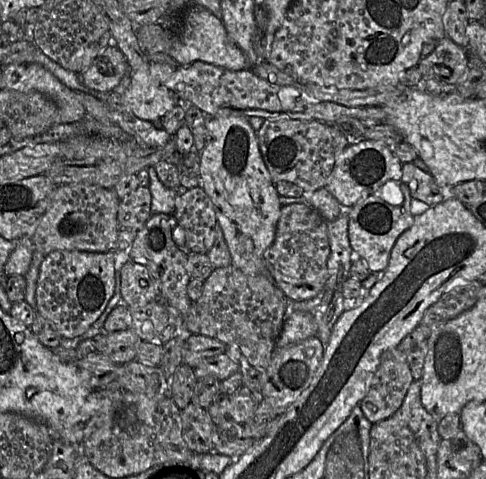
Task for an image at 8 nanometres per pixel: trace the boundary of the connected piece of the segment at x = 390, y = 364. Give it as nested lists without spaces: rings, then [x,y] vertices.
[[[398,347],[391,348],[382,355],[367,394],[358,406],[372,424],[388,419],[402,405],[413,381],[404,353]]]

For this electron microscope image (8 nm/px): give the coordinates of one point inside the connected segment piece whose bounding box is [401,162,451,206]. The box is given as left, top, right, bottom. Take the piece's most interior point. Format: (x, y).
(422, 186)

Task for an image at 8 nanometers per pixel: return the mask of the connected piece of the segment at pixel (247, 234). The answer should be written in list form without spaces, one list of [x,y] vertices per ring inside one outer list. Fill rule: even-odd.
[[[243,116],[208,117],[206,126],[211,134],[211,140],[200,152],[197,171],[200,187],[204,189],[214,205],[217,222],[231,255],[231,265],[247,275],[266,275],[270,278],[263,255],[274,241],[282,205],[262,158],[257,131],[252,128],[248,118]]]

